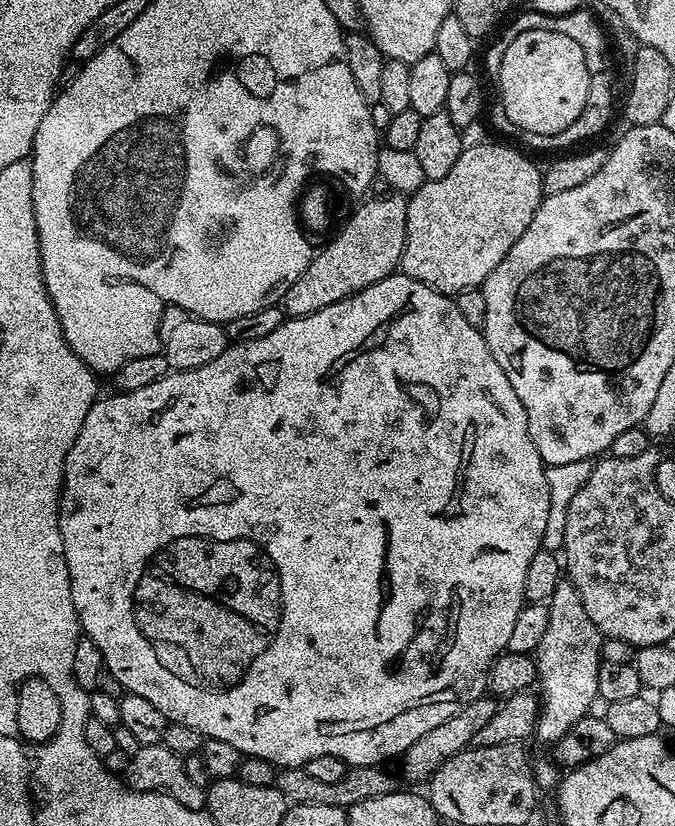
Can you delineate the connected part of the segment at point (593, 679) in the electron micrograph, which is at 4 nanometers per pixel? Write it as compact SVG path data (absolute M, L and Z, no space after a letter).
M560 579L547 605L550 622L534 653L538 688L544 691L544 700L542 696L538 704L534 736L535 739L559 742L574 722L593 711L592 703L597 703L598 670L602 663L600 648L605 637L600 635L598 626L590 622L590 614L586 614L586 606L582 606L582 598L571 580Z

